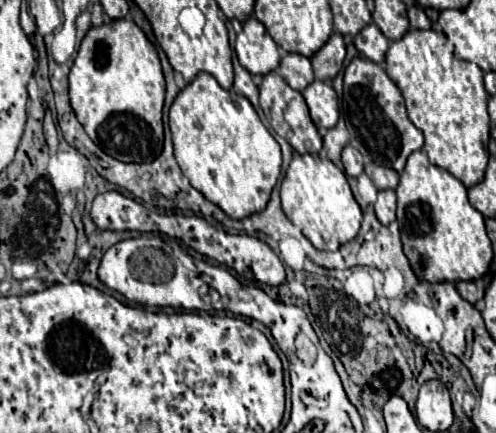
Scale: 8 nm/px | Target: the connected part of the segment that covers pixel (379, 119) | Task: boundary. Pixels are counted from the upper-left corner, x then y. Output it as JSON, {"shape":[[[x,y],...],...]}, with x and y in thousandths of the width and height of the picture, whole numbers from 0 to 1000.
{"shape":[[[718,132],[694,164],[694,238],[706,335],[730,353],[738,376],[782,381],[786,390],[810,400],[823,358],[851,344],[855,312],[823,275],[815,229],[798,192],[762,145]]]}

